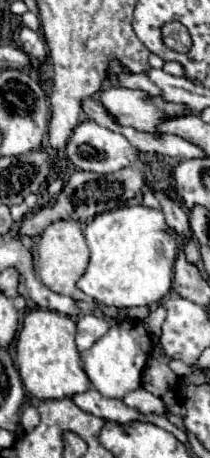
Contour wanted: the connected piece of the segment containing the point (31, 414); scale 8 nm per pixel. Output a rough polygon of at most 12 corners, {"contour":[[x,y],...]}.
{"contour":[[34,406],[20,412],[22,428],[28,432],[40,422]]}

